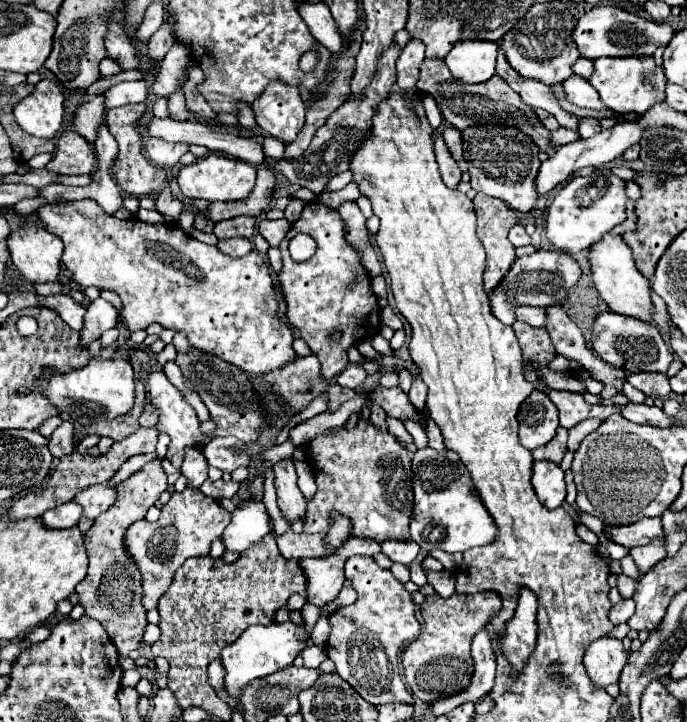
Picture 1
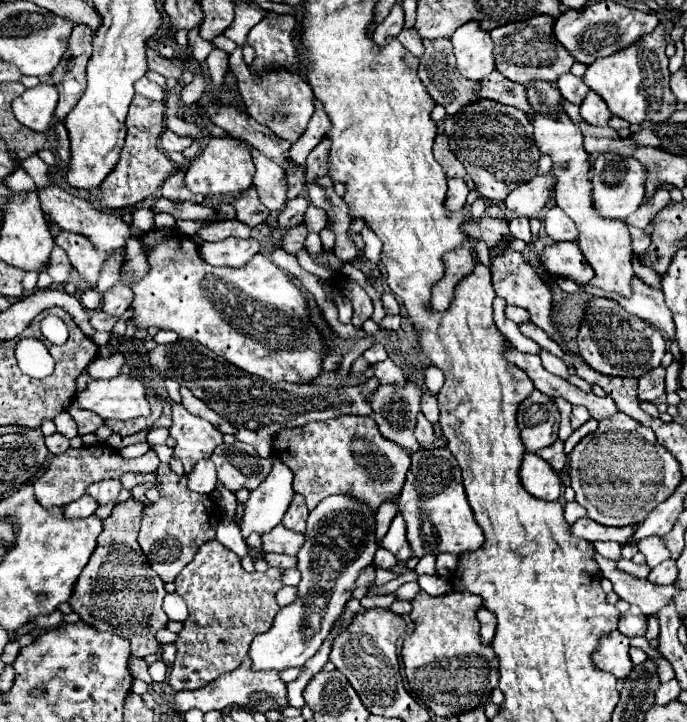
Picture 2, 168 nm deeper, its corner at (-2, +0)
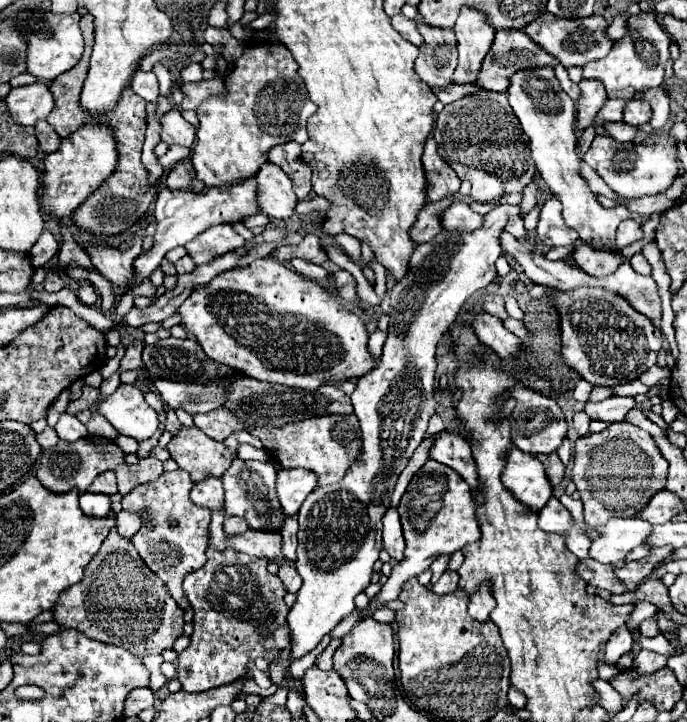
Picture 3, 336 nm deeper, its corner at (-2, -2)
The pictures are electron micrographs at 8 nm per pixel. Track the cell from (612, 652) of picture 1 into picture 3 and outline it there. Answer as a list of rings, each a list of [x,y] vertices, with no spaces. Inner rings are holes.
[[[622,625],[616,629],[616,633],[612,633],[612,637],[606,643],[606,653],[604,653],[606,663],[616,665],[618,659],[630,651],[630,647],[632,647],[632,633],[628,631],[628,627]]]

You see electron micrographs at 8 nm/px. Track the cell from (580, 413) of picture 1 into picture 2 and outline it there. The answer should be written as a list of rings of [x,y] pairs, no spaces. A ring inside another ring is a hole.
[[[573,406],[570,417],[573,430],[578,429],[580,425],[584,425],[588,419],[590,419],[590,415],[588,415],[588,409],[584,409],[582,406]]]

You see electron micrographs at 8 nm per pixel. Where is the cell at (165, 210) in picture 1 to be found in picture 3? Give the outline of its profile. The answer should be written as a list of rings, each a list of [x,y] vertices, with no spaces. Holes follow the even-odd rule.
[[[186,159],[186,161],[180,161],[178,165],[174,165],[174,169],[168,173],[168,177],[166,177],[166,187],[168,187],[168,189],[202,191],[204,185],[196,181],[194,167],[192,167],[190,159]]]

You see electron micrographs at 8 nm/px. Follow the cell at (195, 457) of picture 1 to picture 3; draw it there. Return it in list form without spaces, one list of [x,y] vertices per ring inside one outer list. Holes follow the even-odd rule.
[[[204,477],[204,481],[194,483],[194,487],[190,491],[190,499],[200,507],[208,507],[208,509],[222,507],[222,503],[224,503],[222,481],[216,477]]]

